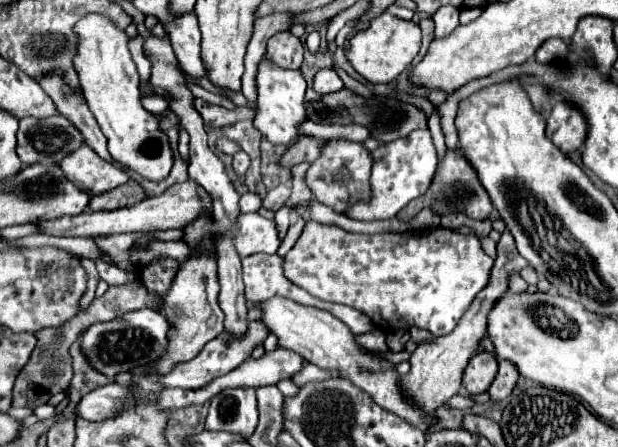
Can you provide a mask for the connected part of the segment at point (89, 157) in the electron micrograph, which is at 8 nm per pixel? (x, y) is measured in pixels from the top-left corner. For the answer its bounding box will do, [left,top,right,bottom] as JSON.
[59,145,129,195]

